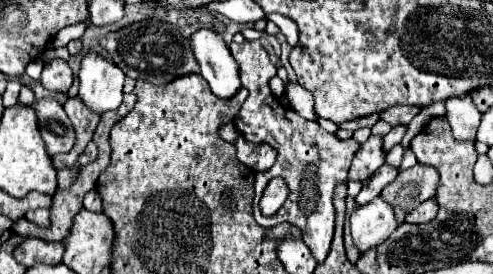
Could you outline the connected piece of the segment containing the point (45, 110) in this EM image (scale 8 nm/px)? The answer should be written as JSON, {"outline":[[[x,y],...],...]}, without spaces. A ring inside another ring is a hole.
{"outline":[[[39,99],[33,103],[37,113],[39,133],[45,141],[47,153],[53,157],[57,153],[65,153],[73,147],[73,127],[63,107],[55,99]]]}

